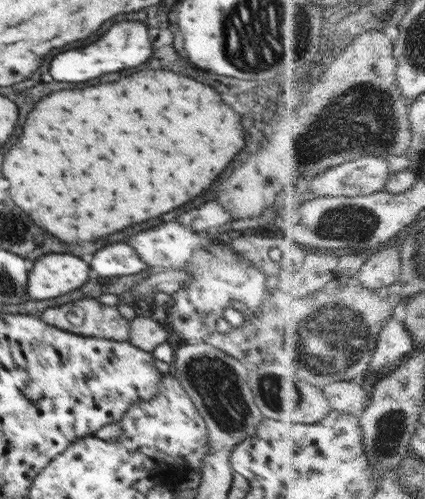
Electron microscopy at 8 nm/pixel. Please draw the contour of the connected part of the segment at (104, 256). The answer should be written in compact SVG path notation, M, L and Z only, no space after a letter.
M110 244L94 252L90 268L100 276L120 277L152 269L128 244Z

